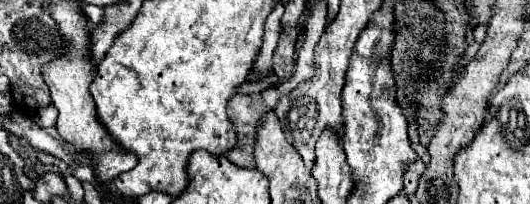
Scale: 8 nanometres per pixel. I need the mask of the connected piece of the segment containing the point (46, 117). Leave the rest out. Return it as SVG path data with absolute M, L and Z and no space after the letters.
M50 105L50 107L46 107L46 109L40 109L40 111L36 111L36 113L32 115L32 119L34 119L40 127L52 127L52 125L56 125L56 117L58 117L58 111L56 111L54 105Z

